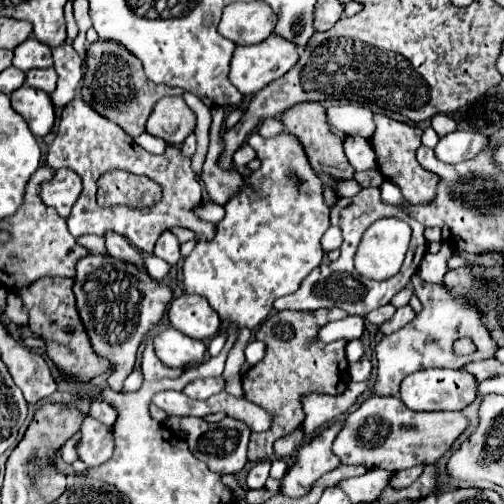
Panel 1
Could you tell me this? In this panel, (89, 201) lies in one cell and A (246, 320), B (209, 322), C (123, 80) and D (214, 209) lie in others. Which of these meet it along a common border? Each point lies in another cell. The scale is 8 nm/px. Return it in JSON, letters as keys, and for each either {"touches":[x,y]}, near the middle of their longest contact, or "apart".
{"A":{"touches":[207,238]},"B":"apart","C":{"touches":[105,117]},"D":{"touches":[198,217]}}

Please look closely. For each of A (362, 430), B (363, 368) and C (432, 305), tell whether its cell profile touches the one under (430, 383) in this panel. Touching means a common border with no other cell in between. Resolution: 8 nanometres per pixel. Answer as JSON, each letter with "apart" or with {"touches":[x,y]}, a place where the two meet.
{"A":{"touches":[424,411]},"B":"apart","C":{"touches":[424,369]}}

